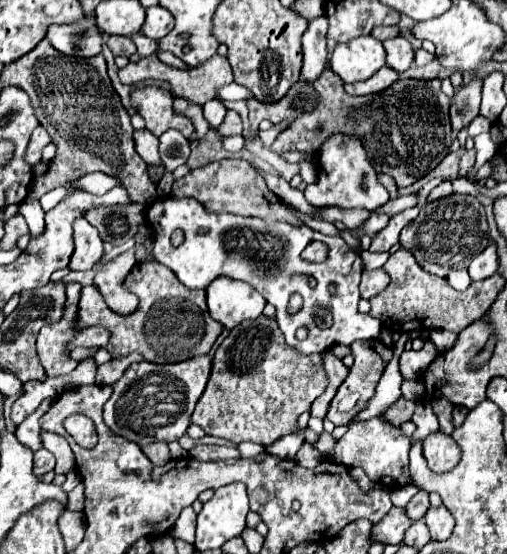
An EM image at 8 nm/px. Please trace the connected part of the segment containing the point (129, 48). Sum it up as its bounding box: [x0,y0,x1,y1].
[106,35,136,57]

